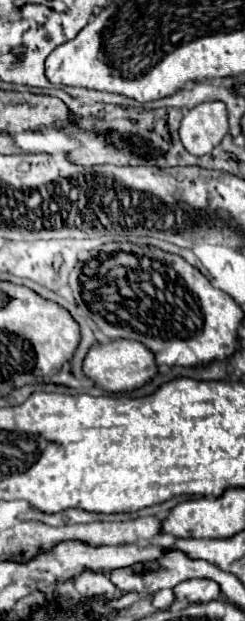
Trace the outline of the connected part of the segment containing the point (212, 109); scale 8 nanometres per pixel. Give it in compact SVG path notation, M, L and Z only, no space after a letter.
M220 101L200 103L186 111L178 129L184 149L196 157L208 155L228 133L226 107Z

